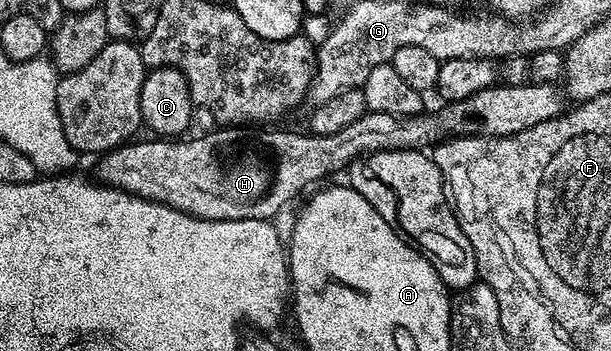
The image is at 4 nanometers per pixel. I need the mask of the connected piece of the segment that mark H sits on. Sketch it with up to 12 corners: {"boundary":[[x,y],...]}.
{"boundary":[[503,84],[339,134],[221,126],[104,153],[100,183],[204,220],[267,220],[383,150],[510,136],[566,111]]}

